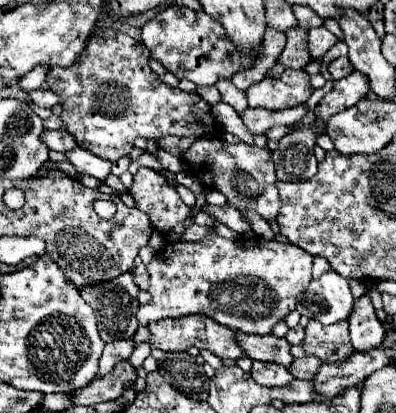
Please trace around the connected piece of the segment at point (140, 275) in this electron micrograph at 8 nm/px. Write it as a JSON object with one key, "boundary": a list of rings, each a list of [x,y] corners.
{"boundary":[[[139,263],[139,265],[133,267],[133,275],[135,275],[133,281],[137,281],[137,287],[141,291],[147,291],[149,289],[149,275],[147,275],[147,269],[145,269],[143,263]]]}

